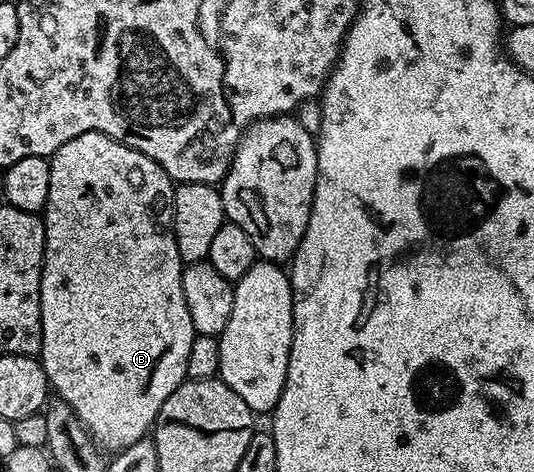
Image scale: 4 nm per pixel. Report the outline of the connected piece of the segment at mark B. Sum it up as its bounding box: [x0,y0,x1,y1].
[38,132,196,452]

